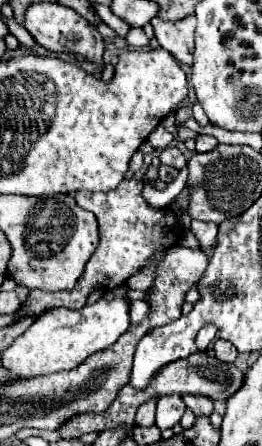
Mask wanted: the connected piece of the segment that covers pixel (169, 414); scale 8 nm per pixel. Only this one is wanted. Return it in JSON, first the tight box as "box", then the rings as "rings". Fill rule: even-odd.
{"box":[156,394,186,430],"rings":[[[176,394],[160,396],[158,408],[156,408],[156,426],[160,430],[172,428],[174,424],[180,422],[184,410],[186,410],[186,406],[184,406],[184,402],[182,402],[180,396],[176,396]]]}

